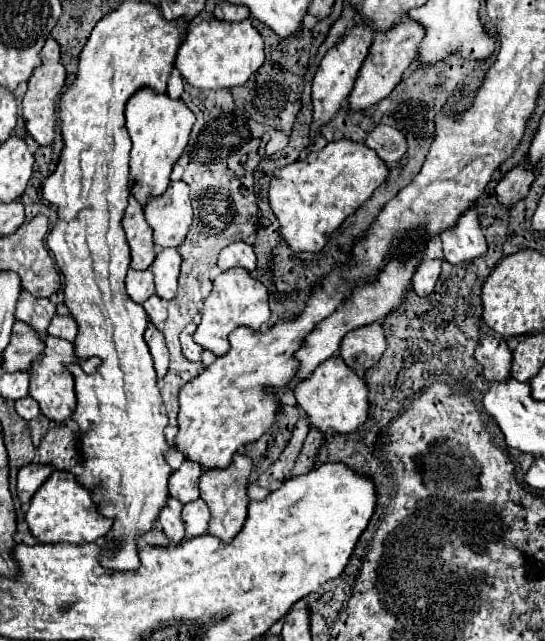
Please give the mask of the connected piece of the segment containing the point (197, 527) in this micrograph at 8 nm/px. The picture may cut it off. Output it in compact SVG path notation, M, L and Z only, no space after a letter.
M200 499L184 505L182 509L182 523L186 529L186 537L200 537L206 533L210 521L210 511L208 505Z

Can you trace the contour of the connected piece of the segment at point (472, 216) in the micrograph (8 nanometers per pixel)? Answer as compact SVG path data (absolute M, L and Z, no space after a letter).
M474 207L466 209L452 229L440 233L444 245L444 257L448 263L472 261L486 253L486 239L482 235L478 213Z

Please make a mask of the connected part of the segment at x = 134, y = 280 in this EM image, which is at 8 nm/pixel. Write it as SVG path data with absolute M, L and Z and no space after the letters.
M128 271L126 277L126 293L134 303L144 303L148 297L154 295L154 277L152 273L146 271Z

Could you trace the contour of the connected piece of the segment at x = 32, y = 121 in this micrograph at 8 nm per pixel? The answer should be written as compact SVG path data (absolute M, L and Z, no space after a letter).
M54 39L46 41L44 49L40 51L40 59L42 59L42 65L34 69L28 81L28 91L22 97L22 117L26 121L28 135L38 145L50 145L54 139L54 127L56 127L56 95L60 95L64 89L66 69L60 63L60 45Z

